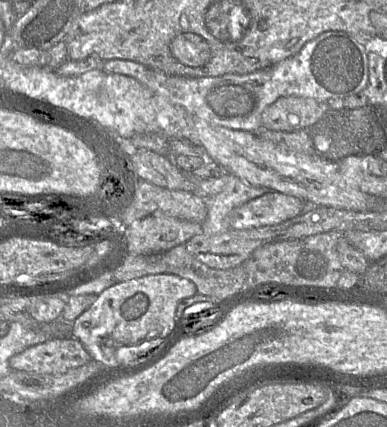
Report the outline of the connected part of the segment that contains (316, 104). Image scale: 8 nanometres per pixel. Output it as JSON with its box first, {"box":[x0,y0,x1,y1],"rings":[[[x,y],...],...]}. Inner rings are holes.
{"box":[261,96,327,131],"rings":[[[299,96],[280,97],[263,111],[261,126],[274,131],[297,131],[312,126],[327,111],[327,101]]]}

